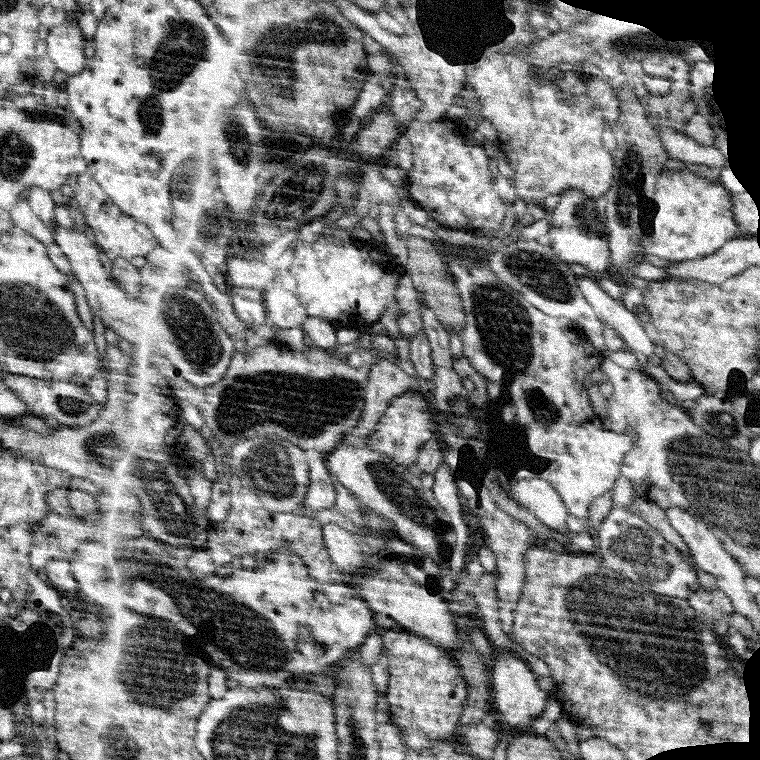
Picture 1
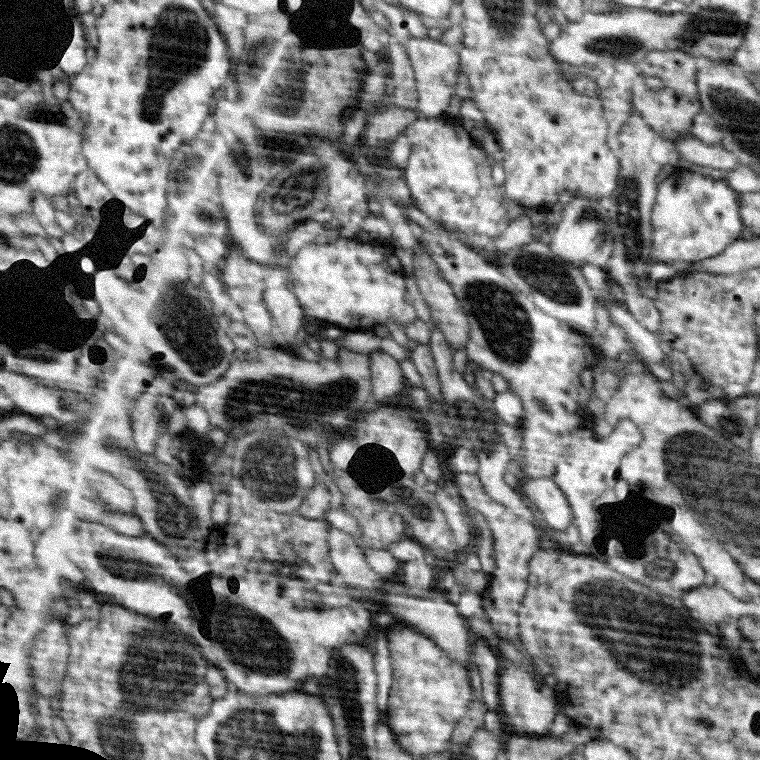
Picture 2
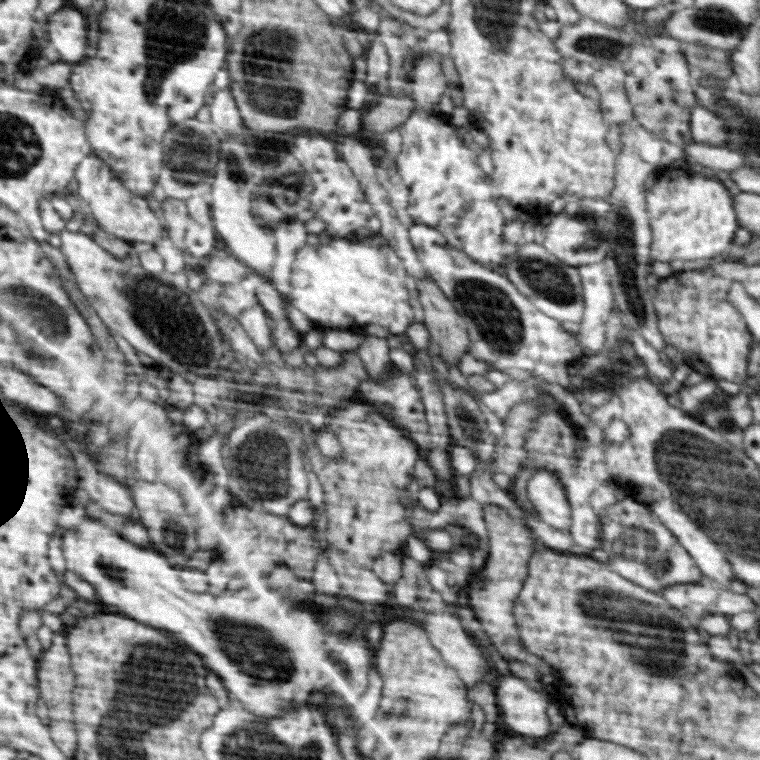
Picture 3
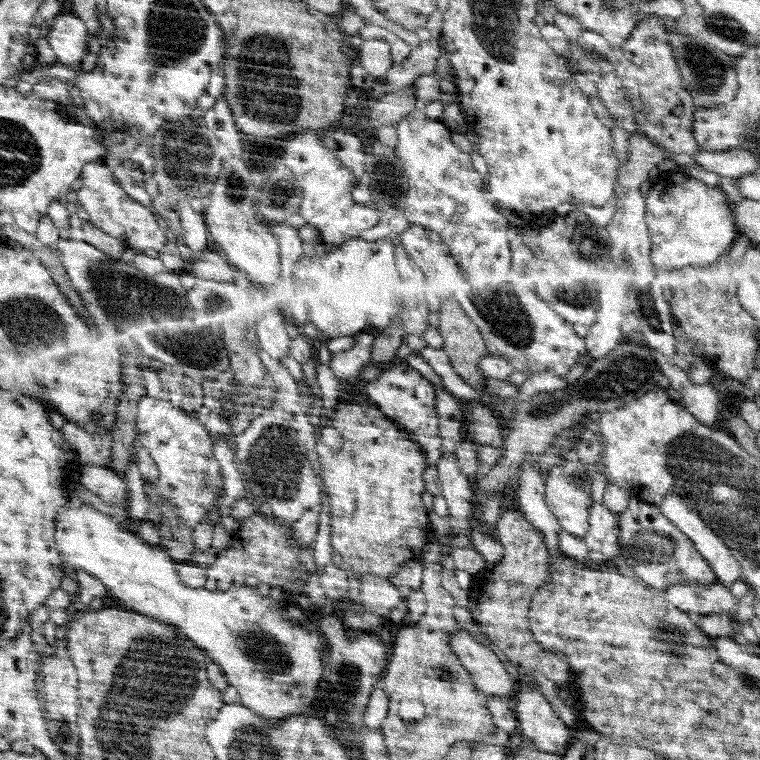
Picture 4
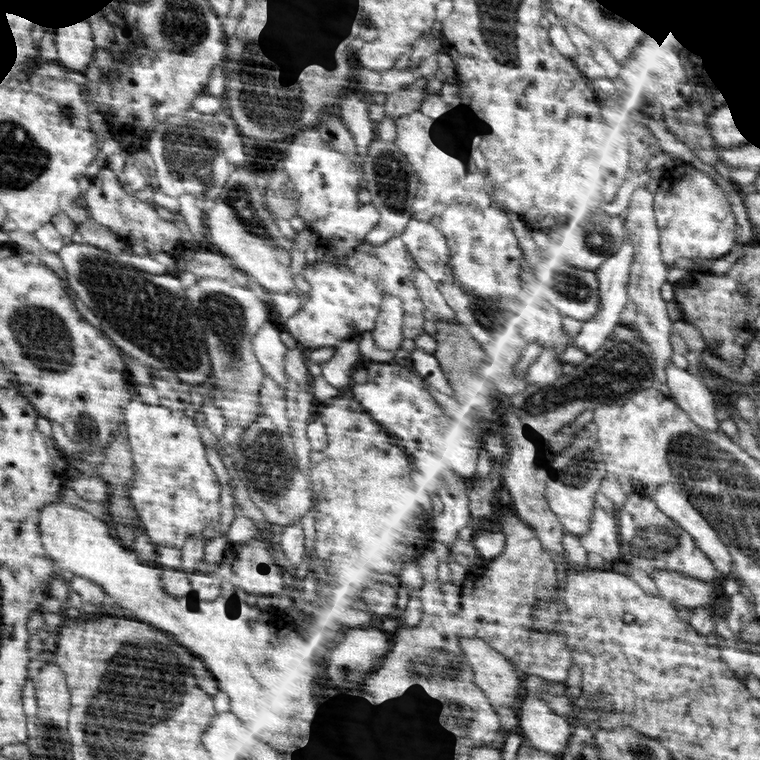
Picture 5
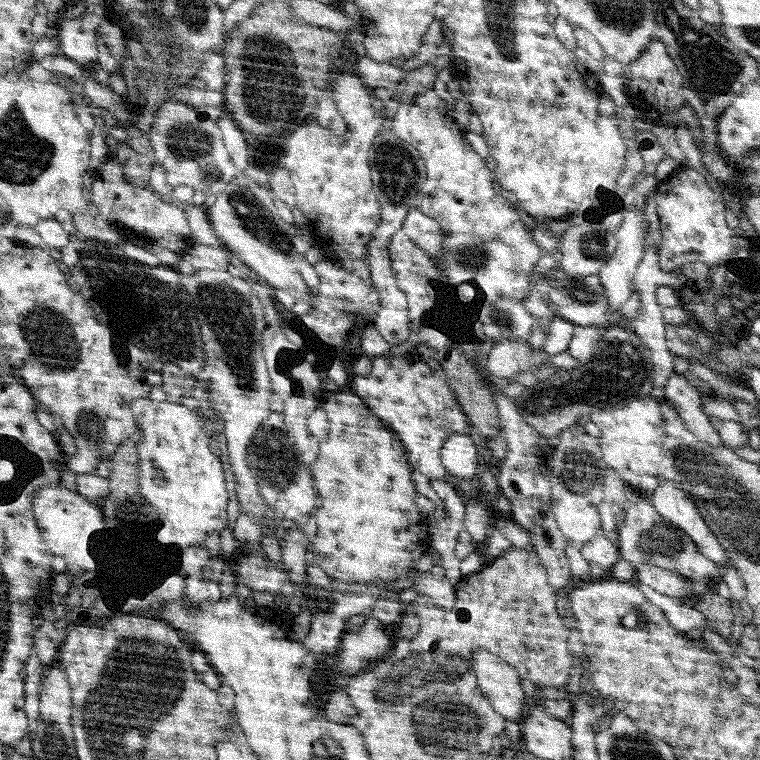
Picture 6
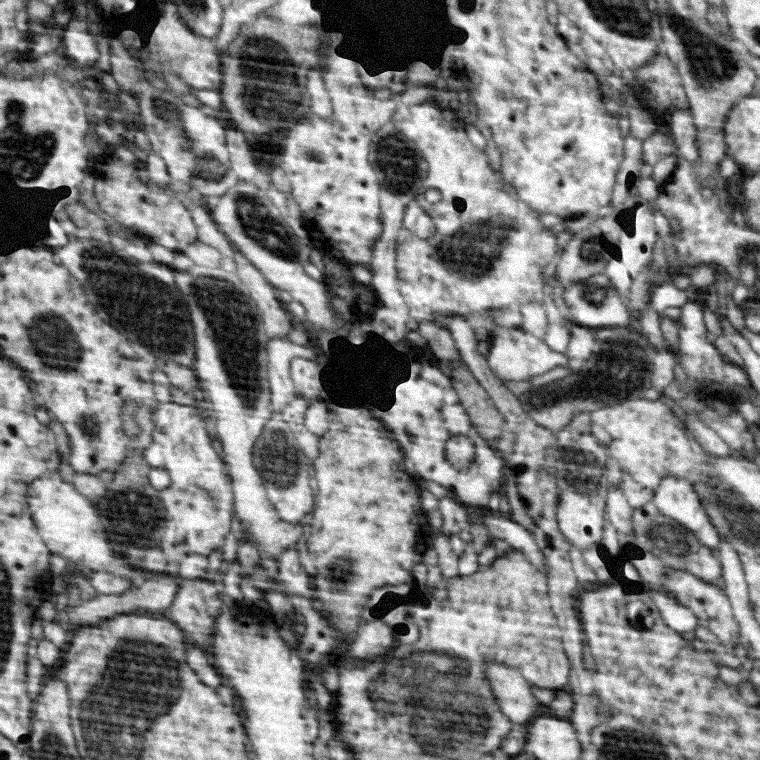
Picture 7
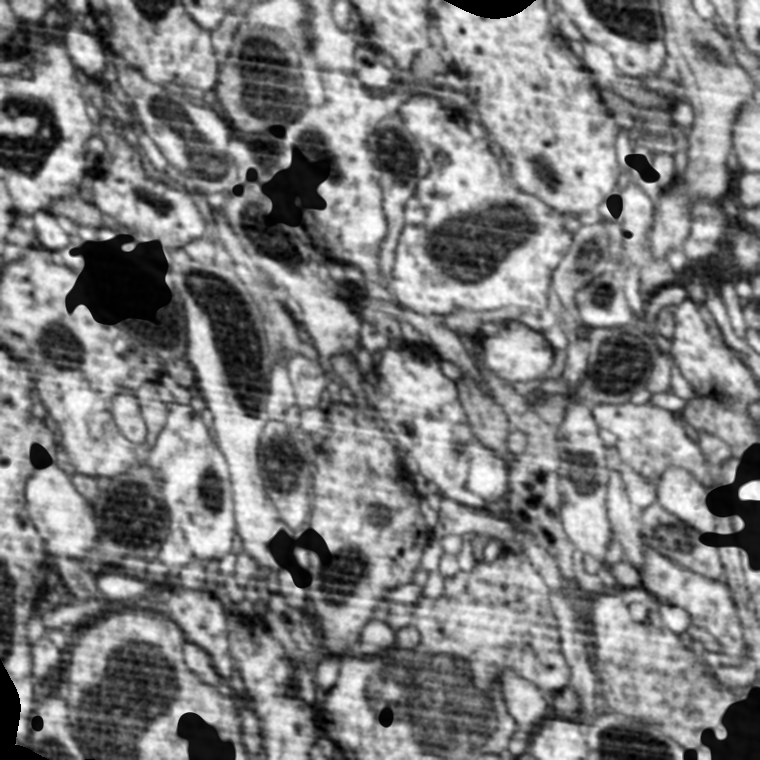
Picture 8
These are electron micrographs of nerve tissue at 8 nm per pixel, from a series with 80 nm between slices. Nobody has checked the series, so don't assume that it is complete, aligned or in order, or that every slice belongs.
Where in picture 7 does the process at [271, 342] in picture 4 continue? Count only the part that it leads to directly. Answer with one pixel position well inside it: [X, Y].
[281, 352]

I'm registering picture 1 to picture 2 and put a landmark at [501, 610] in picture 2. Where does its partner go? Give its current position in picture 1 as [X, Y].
[500, 609]

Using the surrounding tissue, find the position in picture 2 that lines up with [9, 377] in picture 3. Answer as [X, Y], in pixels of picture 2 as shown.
[2, 377]

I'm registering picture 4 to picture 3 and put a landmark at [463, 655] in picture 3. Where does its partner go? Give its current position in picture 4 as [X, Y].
[475, 659]

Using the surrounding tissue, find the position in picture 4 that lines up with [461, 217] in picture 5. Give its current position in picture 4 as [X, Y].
[457, 213]

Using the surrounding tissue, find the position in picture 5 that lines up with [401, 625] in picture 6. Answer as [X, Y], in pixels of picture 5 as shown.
[404, 620]

